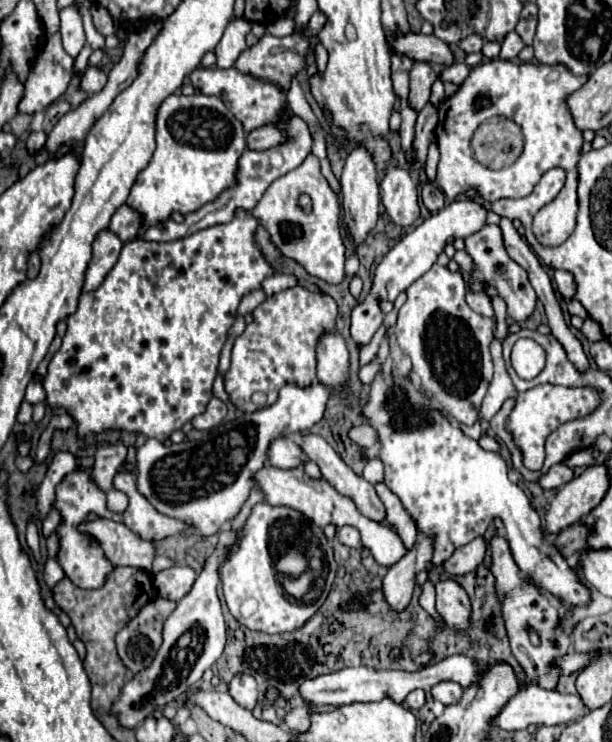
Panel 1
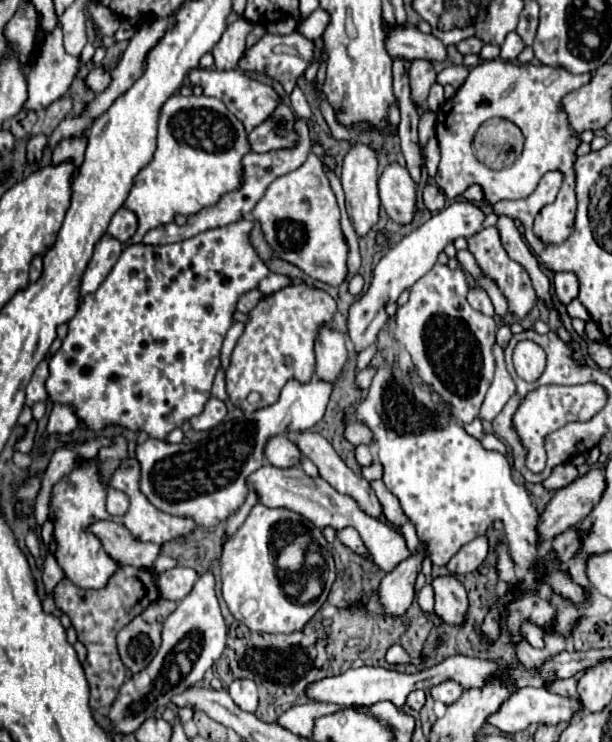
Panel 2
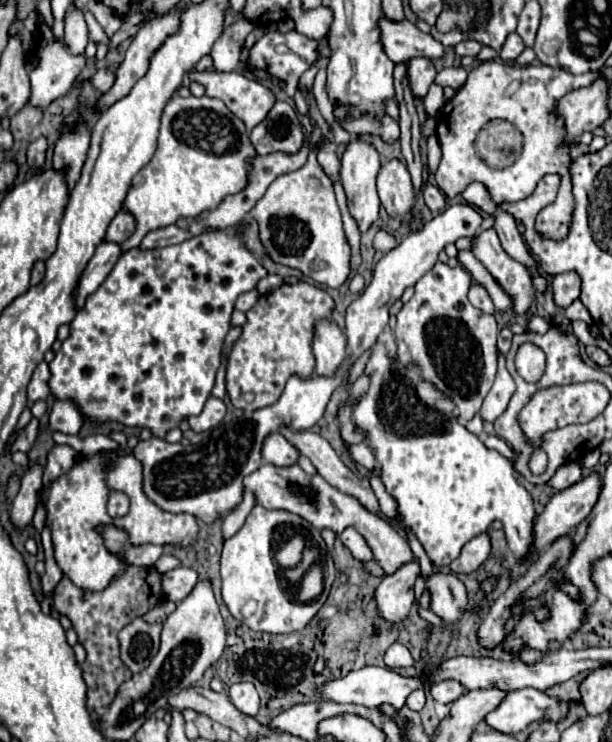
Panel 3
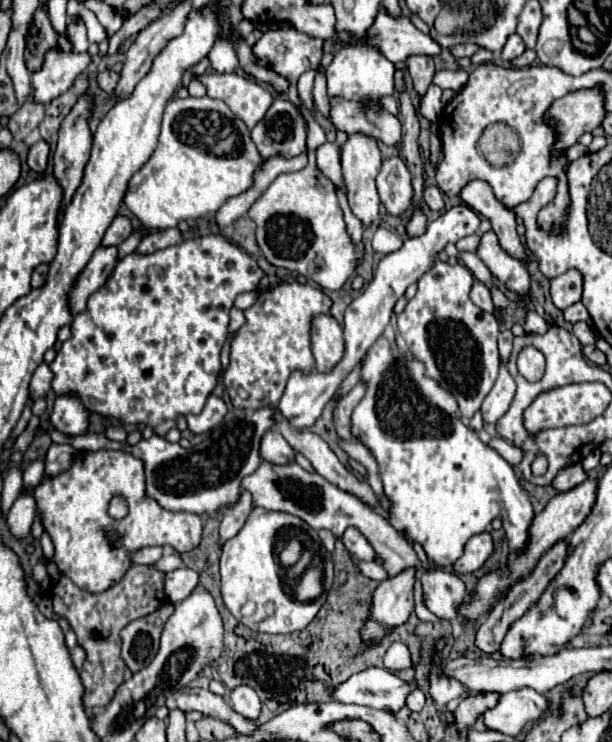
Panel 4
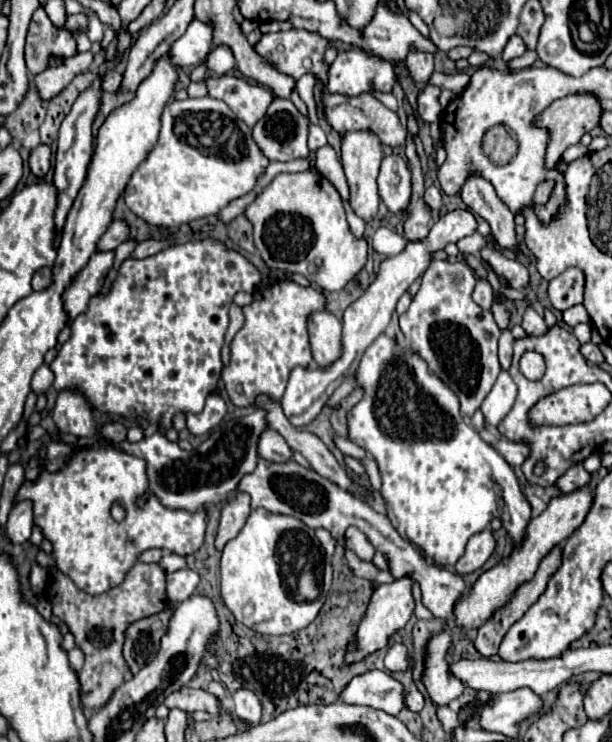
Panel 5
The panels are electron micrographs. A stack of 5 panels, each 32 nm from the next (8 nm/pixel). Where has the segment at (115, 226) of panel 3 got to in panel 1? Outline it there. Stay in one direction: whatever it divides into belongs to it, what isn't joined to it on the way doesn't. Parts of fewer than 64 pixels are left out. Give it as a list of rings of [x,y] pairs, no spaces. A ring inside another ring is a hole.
[[[126,204],[116,210],[116,214],[112,216],[112,222],[108,226],[108,230],[114,232],[122,242],[132,240],[138,234],[138,228],[140,228],[140,216],[136,210],[132,210]]]

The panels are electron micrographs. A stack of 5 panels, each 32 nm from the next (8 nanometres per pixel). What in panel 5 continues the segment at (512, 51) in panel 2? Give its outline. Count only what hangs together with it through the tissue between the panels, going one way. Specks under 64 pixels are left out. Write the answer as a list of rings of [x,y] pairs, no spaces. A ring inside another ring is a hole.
[[[512,36],[512,38],[508,40],[508,44],[506,44],[504,52],[502,52],[502,60],[504,60],[504,62],[508,62],[508,60],[512,60],[512,58],[522,56],[524,52],[526,52],[526,46],[524,46],[522,38],[520,38],[520,36]]]

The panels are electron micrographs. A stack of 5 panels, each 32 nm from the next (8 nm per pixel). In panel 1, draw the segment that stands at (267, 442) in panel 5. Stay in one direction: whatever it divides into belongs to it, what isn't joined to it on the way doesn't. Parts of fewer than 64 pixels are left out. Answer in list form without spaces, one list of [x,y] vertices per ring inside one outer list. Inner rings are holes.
[[[286,436],[272,440],[268,448],[268,462],[276,468],[296,468],[296,466],[302,466],[304,460],[306,456],[304,452],[300,452],[300,446]]]

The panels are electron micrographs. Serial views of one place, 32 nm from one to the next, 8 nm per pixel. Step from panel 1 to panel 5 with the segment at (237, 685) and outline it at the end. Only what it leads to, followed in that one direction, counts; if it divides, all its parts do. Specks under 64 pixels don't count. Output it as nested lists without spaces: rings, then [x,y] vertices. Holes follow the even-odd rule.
[[[240,690],[232,696],[234,700],[234,714],[236,718],[240,718],[242,722],[246,724],[260,724],[260,718],[262,718],[262,706],[260,706],[260,700],[256,698],[254,692],[248,692],[248,690]]]

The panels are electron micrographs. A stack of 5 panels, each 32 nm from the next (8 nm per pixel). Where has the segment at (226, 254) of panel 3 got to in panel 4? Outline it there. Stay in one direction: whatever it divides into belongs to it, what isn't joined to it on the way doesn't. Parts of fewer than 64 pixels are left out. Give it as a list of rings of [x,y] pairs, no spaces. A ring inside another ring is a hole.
[[[214,234],[196,238],[196,240],[184,240],[176,246],[170,246],[166,250],[158,250],[158,252],[148,254],[148,256],[140,256],[136,252],[128,254],[124,260],[120,260],[116,264],[114,274],[108,278],[108,282],[88,298],[88,310],[74,316],[72,336],[62,344],[54,362],[50,364],[50,370],[54,372],[54,380],[52,380],[54,392],[56,394],[74,394],[74,396],[78,394],[78,398],[84,402],[84,406],[90,412],[98,412],[102,416],[116,416],[128,424],[148,424],[154,428],[156,434],[164,436],[170,428],[176,426],[176,418],[180,414],[186,416],[186,414],[200,414],[202,412],[206,398],[212,394],[212,390],[218,384],[218,374],[222,368],[220,350],[222,350],[222,344],[224,344],[226,334],[228,334],[228,320],[230,320],[228,312],[234,304],[234,298],[240,292],[256,290],[262,276],[264,276],[264,272],[258,268],[258,264],[246,252],[242,252],[238,246],[230,244],[226,238],[214,236]]]

